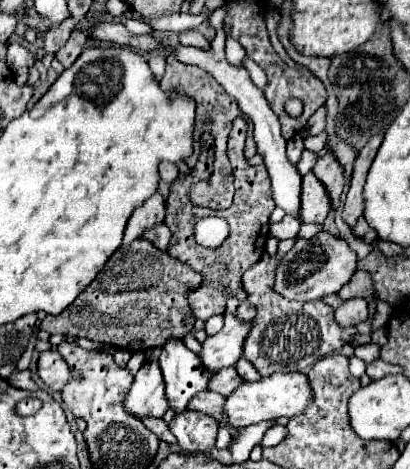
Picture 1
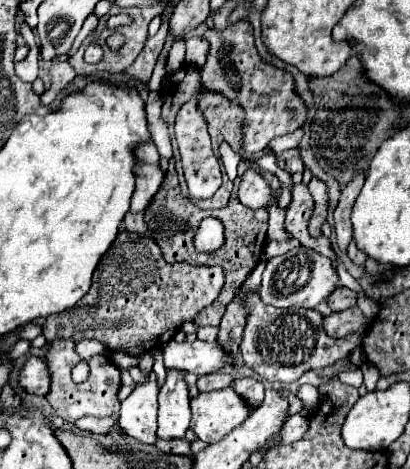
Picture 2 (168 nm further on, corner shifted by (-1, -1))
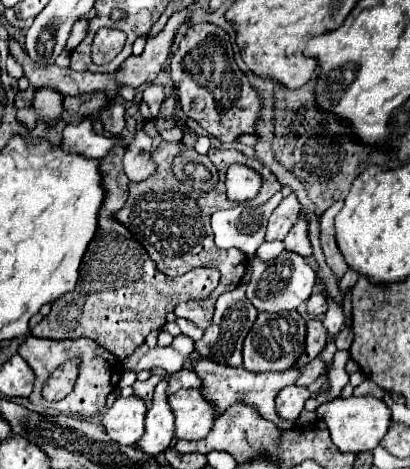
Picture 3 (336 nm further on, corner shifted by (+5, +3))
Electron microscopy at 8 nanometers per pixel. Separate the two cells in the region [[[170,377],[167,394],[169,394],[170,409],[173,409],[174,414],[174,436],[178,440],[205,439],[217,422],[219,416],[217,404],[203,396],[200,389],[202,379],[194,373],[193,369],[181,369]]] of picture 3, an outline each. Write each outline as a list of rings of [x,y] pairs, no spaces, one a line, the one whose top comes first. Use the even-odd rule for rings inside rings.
[[[181,369],[171,374],[168,380],[167,394],[173,394],[182,388],[200,388],[202,379],[194,373],[193,369]]]
[[[182,388],[169,394],[174,414],[174,436],[178,440],[205,439],[217,422],[217,404],[203,396],[200,388]]]

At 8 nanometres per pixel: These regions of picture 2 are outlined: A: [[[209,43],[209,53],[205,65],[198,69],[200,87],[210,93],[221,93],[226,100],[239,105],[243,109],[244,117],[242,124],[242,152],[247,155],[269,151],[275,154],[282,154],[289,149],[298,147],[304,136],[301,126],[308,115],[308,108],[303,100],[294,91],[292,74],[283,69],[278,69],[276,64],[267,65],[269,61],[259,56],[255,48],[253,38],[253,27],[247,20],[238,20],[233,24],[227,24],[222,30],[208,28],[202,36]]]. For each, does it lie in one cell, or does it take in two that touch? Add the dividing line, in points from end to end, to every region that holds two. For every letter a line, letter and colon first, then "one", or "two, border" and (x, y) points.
A: two, border (300, 128), (275, 136), (267, 144), (267, 150)

